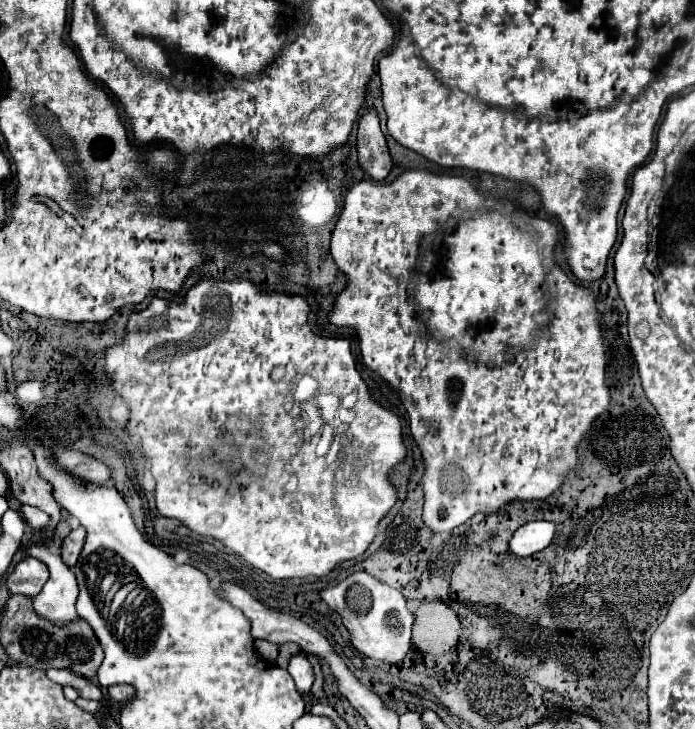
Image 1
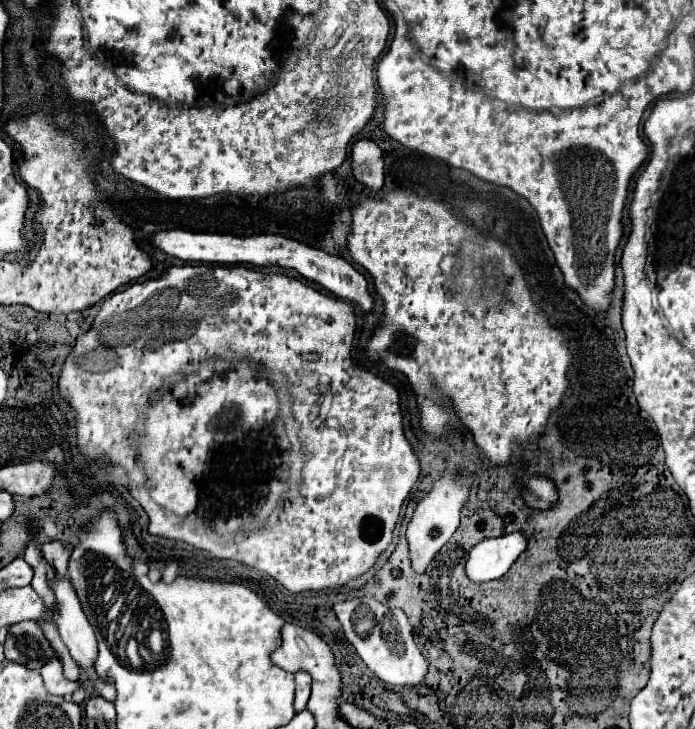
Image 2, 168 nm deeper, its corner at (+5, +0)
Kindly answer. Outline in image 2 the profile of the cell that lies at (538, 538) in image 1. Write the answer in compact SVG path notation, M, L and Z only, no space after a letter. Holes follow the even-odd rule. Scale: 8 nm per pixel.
M520 532L488 538L472 546L466 560L466 576L472 582L490 582L508 572L512 562L526 550L528 538Z

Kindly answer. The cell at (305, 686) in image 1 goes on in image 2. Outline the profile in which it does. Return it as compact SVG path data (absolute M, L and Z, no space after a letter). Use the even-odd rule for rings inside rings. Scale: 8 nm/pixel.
M296 672L296 700L294 700L294 710L302 712L308 704L310 698L310 676L306 676L306 672Z

